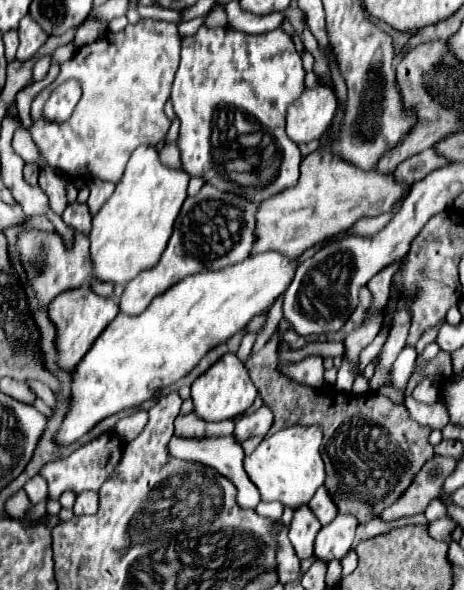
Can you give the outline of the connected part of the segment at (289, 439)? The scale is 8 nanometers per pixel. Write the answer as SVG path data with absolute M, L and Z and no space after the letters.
M289 426L261 440L255 452L245 458L245 472L259 488L263 502L279 500L285 506L297 508L313 498L315 490L325 482L321 438L319 426Z

